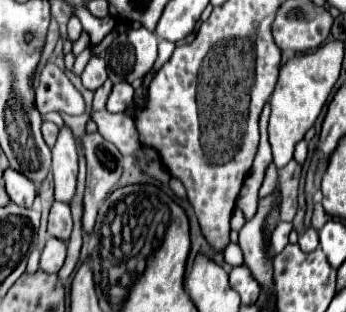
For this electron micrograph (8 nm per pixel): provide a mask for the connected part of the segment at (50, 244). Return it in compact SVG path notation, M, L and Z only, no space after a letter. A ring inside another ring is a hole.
M49 237L41 253L41 269L47 273L57 273L65 263L65 255L67 255L67 243L61 239Z

